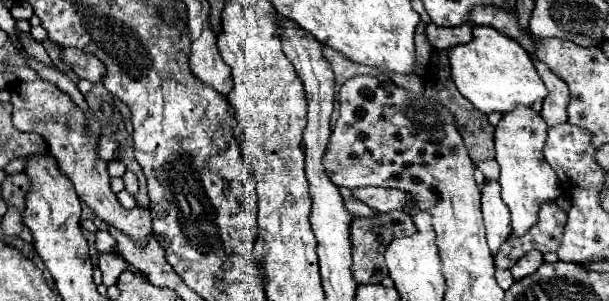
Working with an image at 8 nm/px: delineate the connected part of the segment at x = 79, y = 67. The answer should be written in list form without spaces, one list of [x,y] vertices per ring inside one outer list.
[[[78,48],[62,50],[62,60],[68,62],[80,78],[90,80],[92,84],[102,82],[104,74],[106,74],[106,66],[100,62],[98,56],[94,56],[90,52],[84,52],[84,50],[78,50]]]

